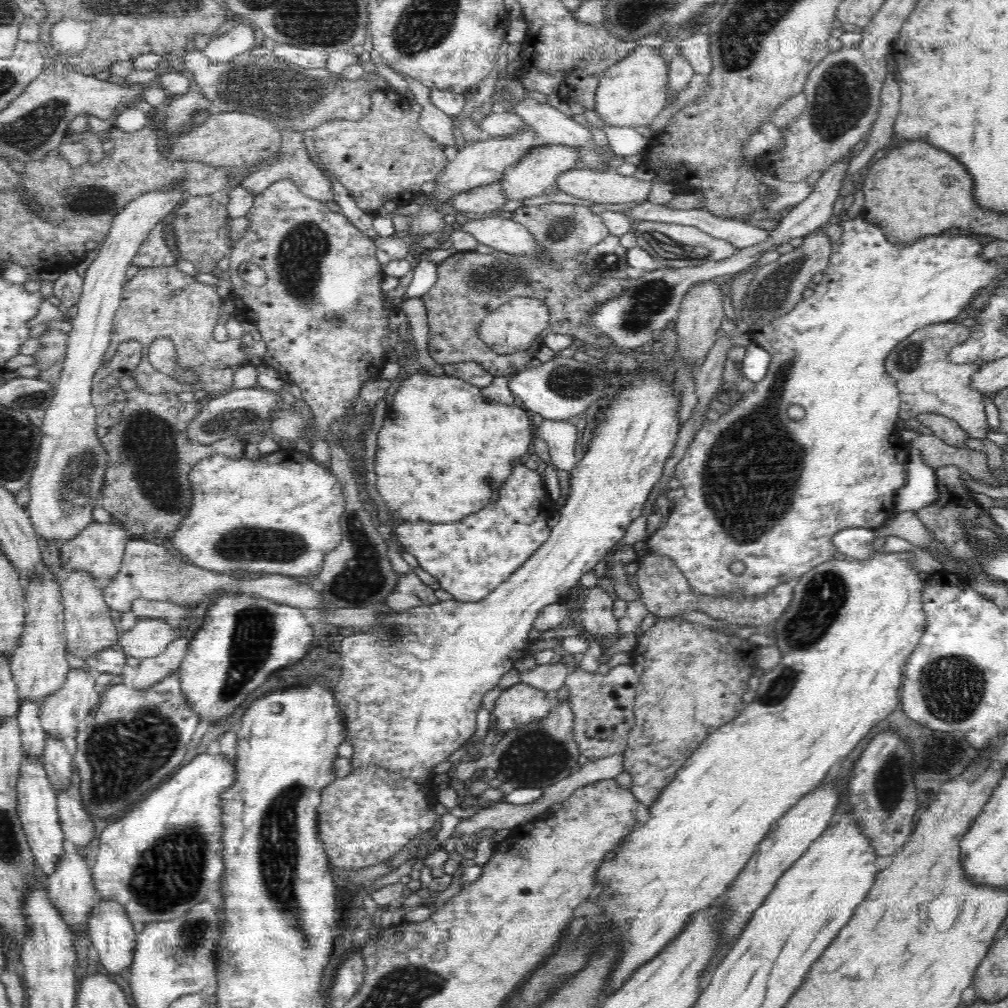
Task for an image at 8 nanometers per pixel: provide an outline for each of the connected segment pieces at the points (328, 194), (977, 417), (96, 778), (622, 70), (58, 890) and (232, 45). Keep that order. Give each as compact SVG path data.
M286 129L282 132L281 145L274 158L274 162L249 174L247 178L240 182L240 185L253 195L259 195L272 183L282 180L282 178L287 178L298 187L298 191L304 194L304 196L308 196L324 204L326 202L336 202L336 197L334 197L334 193L332 193L332 183L322 175L322 171L320 171L318 167L315 167L313 163L310 162L308 156L304 147L302 133L300 131Z
M946 321L916 330L916 333L913 333L908 339L896 344L896 348L884 360L884 365L886 365L886 372L896 379L896 385L898 385L898 391L900 391L899 418L910 420L910 418L917 417L922 413L941 414L955 420L972 439L981 439L987 436L988 432L986 433L985 426L988 421L984 412L983 394L970 385L972 376L985 365L984 361L956 364L948 359L948 352L956 344L962 344L962 342L966 342L970 338L971 328L964 326L964 324L953 324L951 321Z
M179 672L168 674L162 682L145 689L129 688L126 684L111 685L106 689L97 707L88 714L77 726L76 752L73 754L73 763L79 770L81 783L75 793L80 797L84 810L89 810L98 818L110 822L118 816L120 810L138 802L144 794L164 782L178 766L184 764L186 746L200 724L198 713L187 702L182 693Z
M637 45L630 56L613 64L601 76L595 92L593 112L600 118L598 123L635 129L650 124L668 103L668 73L668 59L659 53L658 48Z
M63 852L58 859L54 872L48 875L48 896L54 903L56 910L60 911L64 922L70 925L70 929L77 933L79 930L87 930L87 918L91 916L93 906L100 902L100 894L94 887L91 870L88 869L84 855L76 852Z
M249 22L235 23L234 27L228 31L226 36L218 38L211 37L207 46L203 49L203 53L214 62L226 62L232 60L236 55L246 53L254 48L256 40L254 39L254 31L250 27Z

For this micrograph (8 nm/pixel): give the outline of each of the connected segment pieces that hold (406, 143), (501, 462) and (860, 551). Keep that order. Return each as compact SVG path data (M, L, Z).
M390 89L387 93L372 93L370 98L370 110L359 121L331 118L313 128L314 146L319 160L333 172L356 205L366 213L380 211L386 202L398 203L407 197L416 198L422 184L436 180L451 158L449 151L444 151L442 145L419 127L420 113L410 107L404 95Z
M408 369L397 383L389 396L384 426L379 430L375 464L377 491L395 523L456 522L484 508L494 500L499 486L512 474L515 460L529 454L534 437L542 437L548 443L550 462L557 470L571 471L578 462L574 453L576 427L569 420L544 419L539 425L534 425L532 418L528 418L528 410L522 405L490 402L483 398L481 387L446 373L436 376Z
M850 527L839 530L832 537L832 544L846 559L867 559L876 553L884 553L884 549L874 552L871 544L876 538L873 529Z

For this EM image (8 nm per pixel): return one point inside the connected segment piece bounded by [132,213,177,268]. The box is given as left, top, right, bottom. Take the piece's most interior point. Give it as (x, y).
(154, 252)

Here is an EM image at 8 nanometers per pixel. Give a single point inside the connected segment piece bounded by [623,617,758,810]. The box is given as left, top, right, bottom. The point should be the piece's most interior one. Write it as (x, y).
(686, 665)

